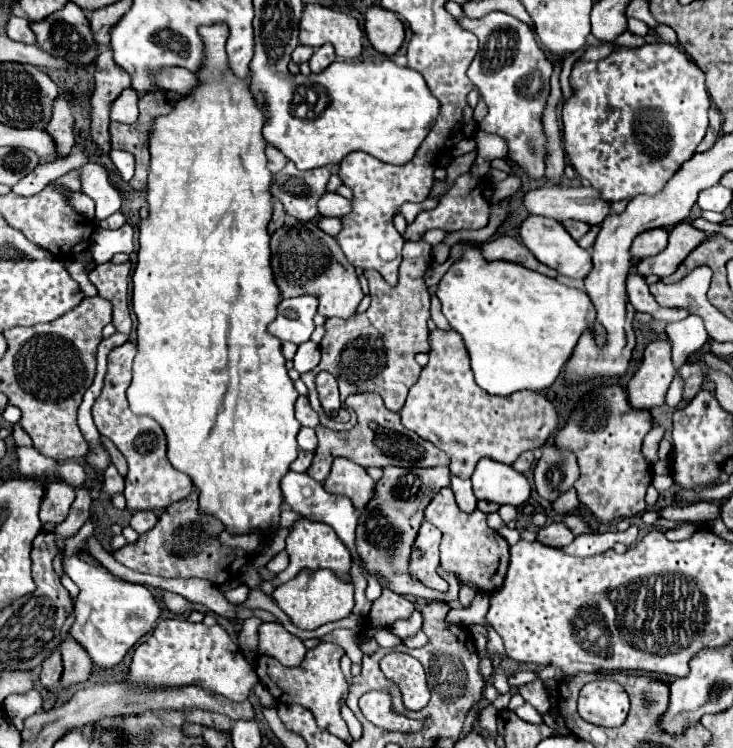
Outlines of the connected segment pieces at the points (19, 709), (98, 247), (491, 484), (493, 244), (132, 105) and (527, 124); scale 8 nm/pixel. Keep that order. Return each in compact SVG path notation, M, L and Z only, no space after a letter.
M32 688L24 694L10 694L4 698L4 714L6 714L6 720L10 724L14 724L18 730L22 730L24 726L24 720L32 714L36 714L40 708L42 708L42 698L40 694Z
M128 222L118 228L116 232L112 230L96 230L92 234L92 258L96 262L108 262L114 254L125 253L130 254L134 249L133 244L134 230Z
M482 458L472 474L474 496L478 500L522 506L530 498L530 484L524 474L490 458Z
M498 236L498 238L492 238L488 240L486 244L482 244L482 256L486 260L506 260L506 262L516 262L516 264L522 264L530 270L536 270L540 274L546 274L550 278L556 276L556 272L552 272L552 268L548 268L546 264L542 264L540 260L534 258L534 254L524 246L520 244L516 238L510 238L510 236Z
M126 88L110 104L110 120L132 124L138 118L138 94L132 88Z
M490 12L480 20L456 18L456 22L478 36L480 48L468 68L470 82L480 90L488 114L480 122L486 132L498 134L508 144L508 158L530 180L542 180L548 156L548 138L544 134L542 116L550 96L552 64L544 50L538 46L528 24L506 12Z

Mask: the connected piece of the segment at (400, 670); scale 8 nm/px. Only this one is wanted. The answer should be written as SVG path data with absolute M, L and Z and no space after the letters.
M392 652L380 660L384 676L400 688L402 702L408 710L422 710L430 700L422 664L404 652Z

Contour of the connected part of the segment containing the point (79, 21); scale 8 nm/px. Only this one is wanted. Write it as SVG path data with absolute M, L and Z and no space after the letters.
M68 2L62 10L50 14L46 20L40 20L38 24L30 24L30 26L32 26L32 32L36 34L36 44L44 52L66 60L70 66L74 64L76 68L86 68L86 66L94 64L96 56L100 54L100 46L96 44L96 40L92 36L90 22L88 22L86 14L72 2Z

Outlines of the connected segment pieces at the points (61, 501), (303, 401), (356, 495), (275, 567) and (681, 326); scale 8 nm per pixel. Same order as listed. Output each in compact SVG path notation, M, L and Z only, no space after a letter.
M46 482L44 496L40 502L40 520L42 522L64 522L68 508L76 496L76 492L62 482Z
M298 396L298 400L296 400L296 420L308 428L318 426L318 414L310 408L306 396Z
M336 458L332 462L332 470L324 480L324 488L332 494L340 494L352 500L356 510L362 510L370 496L374 494L374 480L366 474L366 470L346 458Z
M278 552L278 554L266 564L266 568L268 568L270 572L274 572L274 574L286 570L286 568L288 568L288 556L286 556L286 552Z
M688 316L680 322L666 324L666 336L672 344L672 362L676 370L680 370L686 364L688 356L698 352L698 348L702 348L708 340L700 316Z

